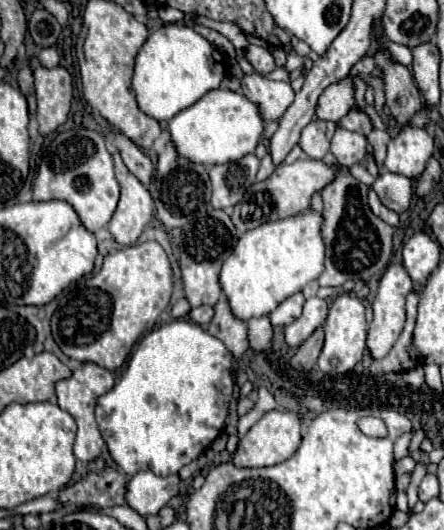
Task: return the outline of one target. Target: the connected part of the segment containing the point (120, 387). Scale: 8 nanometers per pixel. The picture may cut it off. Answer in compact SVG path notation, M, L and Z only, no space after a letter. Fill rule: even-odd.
M181 318L161 324L141 338L127 362L121 380L107 394L97 398L95 418L111 458L127 476L133 476L141 470L151 470L157 476L169 476L177 474L183 466L193 462L219 436L227 418L231 396L231 352L219 338L207 334L199 324Z

